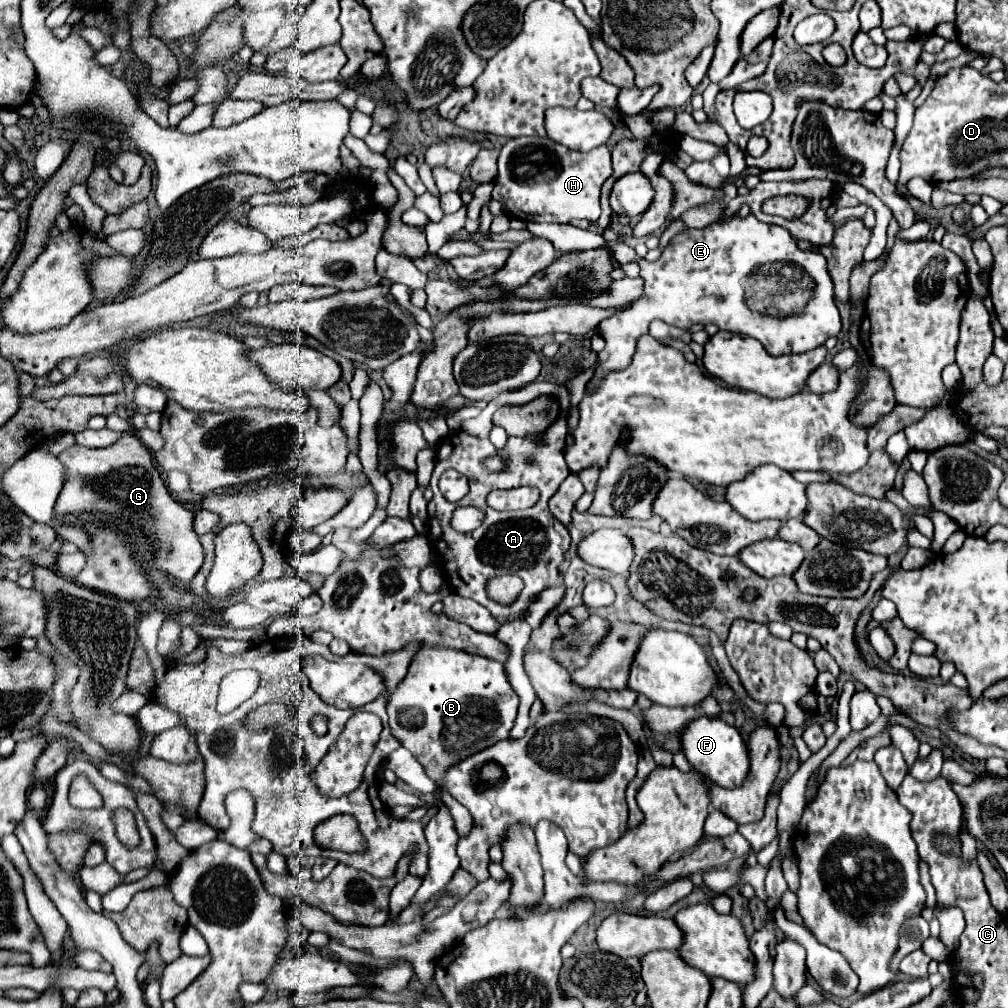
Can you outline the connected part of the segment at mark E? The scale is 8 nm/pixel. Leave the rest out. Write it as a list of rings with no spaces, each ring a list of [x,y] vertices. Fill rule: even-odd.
[[[753,214],[747,218],[733,216],[727,222],[715,222],[703,230],[689,230],[687,234],[679,234],[671,240],[669,248],[657,262],[647,262],[637,258],[635,250],[623,242],[609,242],[603,236],[593,236],[589,232],[581,232],[573,226],[557,226],[557,224],[527,224],[527,230],[535,236],[543,236],[553,240],[555,250],[559,254],[571,250],[587,250],[605,246],[613,250],[615,260],[619,264],[627,264],[637,260],[641,264],[641,278],[645,280],[645,292],[641,298],[633,302],[629,310],[623,310],[607,320],[603,320],[593,332],[605,340],[605,348],[597,354],[597,370],[587,384],[587,392],[595,392],[601,376],[605,372],[617,372],[631,364],[631,358],[637,350],[639,336],[649,332],[649,324],[653,320],[663,320],[673,326],[689,328],[697,322],[701,324],[717,324],[721,330],[745,334],[757,338],[765,350],[773,356],[781,354],[797,354],[813,350],[825,344],[831,334],[841,332],[841,316],[835,306],[833,282],[827,272],[827,260],[819,252],[805,252],[797,248],[793,236],[773,224],[759,222]],[[773,262],[787,262],[797,264],[811,280],[813,280],[813,294],[807,298],[801,314],[791,316],[771,316],[765,312],[755,312],[745,302],[745,278],[753,276],[759,268],[773,264]]]

